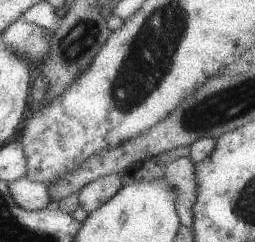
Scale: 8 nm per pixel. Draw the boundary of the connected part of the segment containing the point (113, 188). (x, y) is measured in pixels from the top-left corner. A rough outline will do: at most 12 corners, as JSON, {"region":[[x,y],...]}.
{"region":[[106,175],[77,192],[88,214],[121,190],[122,176]]}

